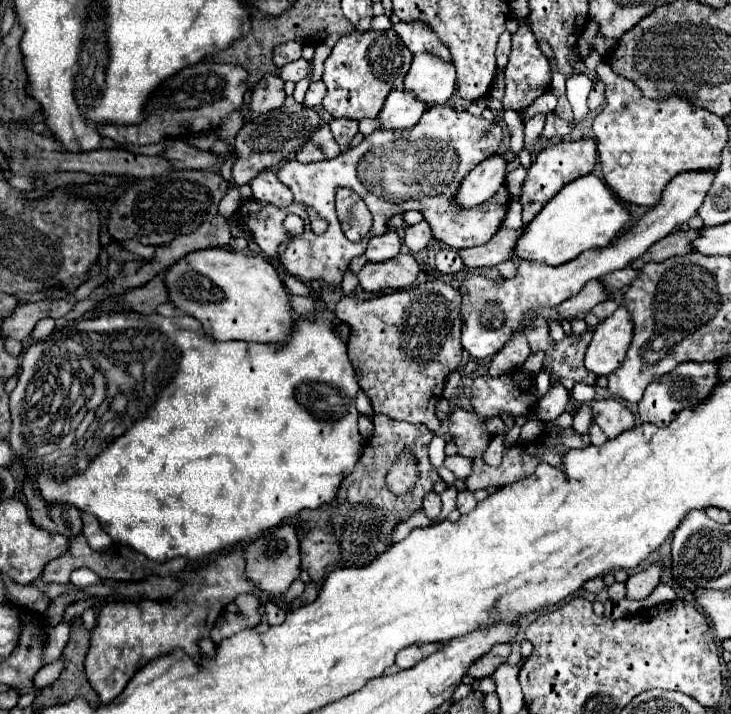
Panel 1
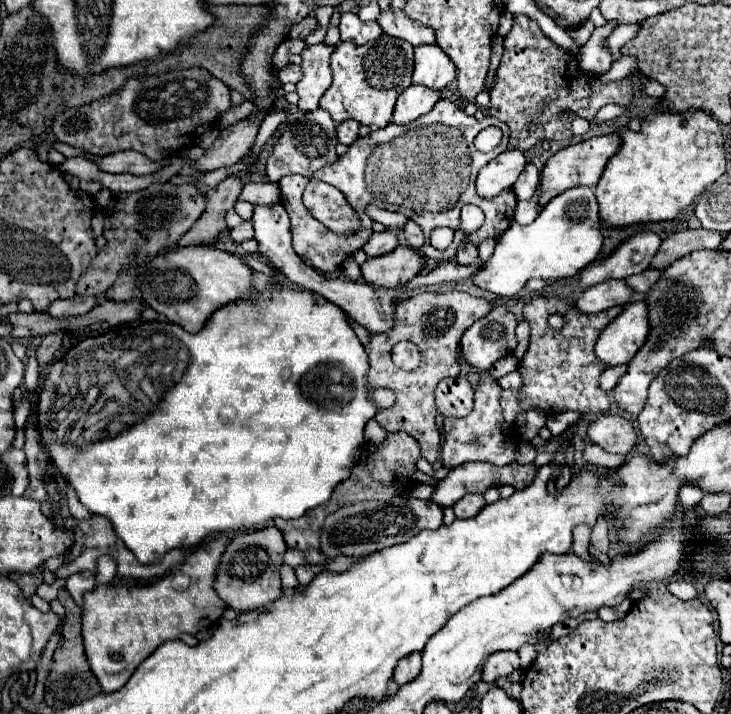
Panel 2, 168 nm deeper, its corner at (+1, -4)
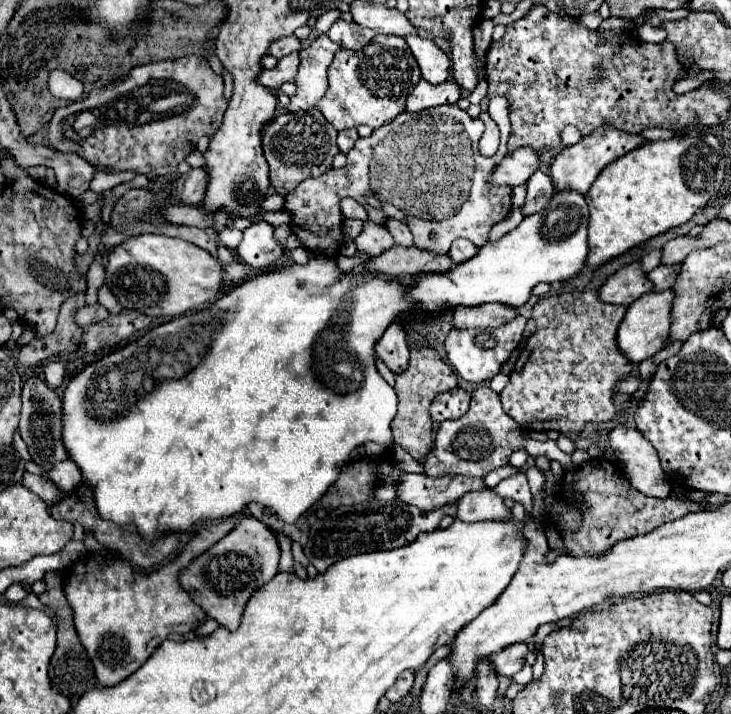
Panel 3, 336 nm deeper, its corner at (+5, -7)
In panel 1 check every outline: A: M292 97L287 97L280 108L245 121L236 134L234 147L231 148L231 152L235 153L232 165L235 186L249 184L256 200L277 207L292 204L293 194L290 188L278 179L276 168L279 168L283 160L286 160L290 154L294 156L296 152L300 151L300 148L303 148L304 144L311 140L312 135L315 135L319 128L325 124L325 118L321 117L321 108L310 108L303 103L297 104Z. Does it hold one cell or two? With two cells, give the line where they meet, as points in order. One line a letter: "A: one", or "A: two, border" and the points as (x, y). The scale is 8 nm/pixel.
A: two, border (275, 170), (264, 168), (249, 183)

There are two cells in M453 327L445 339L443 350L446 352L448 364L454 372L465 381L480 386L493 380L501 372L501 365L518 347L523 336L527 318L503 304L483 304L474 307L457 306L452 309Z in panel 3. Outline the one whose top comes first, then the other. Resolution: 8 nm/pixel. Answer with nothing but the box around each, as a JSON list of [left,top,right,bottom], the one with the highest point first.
[[452,304,518,329],[443,315,527,386]]

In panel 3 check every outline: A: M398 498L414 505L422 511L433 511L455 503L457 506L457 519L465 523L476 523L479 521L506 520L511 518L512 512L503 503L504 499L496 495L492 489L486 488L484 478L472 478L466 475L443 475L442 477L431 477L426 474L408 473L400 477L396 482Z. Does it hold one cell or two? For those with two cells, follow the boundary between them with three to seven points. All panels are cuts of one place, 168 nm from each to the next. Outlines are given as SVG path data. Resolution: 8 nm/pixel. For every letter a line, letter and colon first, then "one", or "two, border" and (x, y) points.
A: two, border (485, 488), (470, 490), (463, 494), (456, 502)

